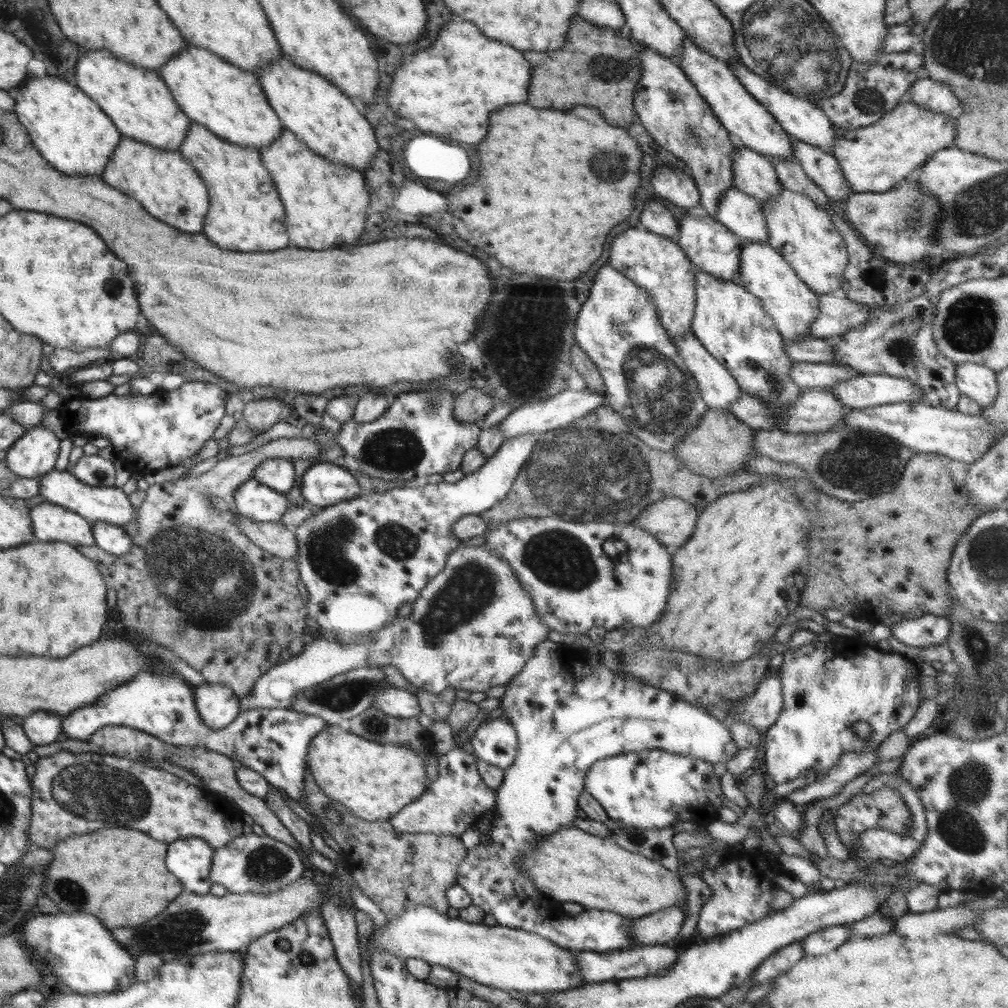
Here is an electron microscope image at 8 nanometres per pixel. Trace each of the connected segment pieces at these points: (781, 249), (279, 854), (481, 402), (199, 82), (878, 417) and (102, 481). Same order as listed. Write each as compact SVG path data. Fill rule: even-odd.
M783 188L774 199L762 204L761 209L770 247L782 254L798 278L812 291L836 295L848 265L849 254L848 246L828 213L805 194L787 188Z
M252 832L235 838L222 848L215 849L209 879L212 884L222 884L228 892L236 894L272 894L308 873L304 858L297 849L266 834L259 836Z
M470 387L456 396L453 417L459 422L480 423L494 407L494 399L488 393Z
M189 43L158 72L189 120L205 126L219 138L256 149L270 146L280 138L283 125L268 102L257 75L226 62L210 50Z
M892 402L866 408L847 407L841 428L878 431L891 436L902 446L916 453L933 452L969 465L982 458L995 444L995 428L987 423L982 410L975 415L964 414L958 409L935 407L926 403Z
M97 454L83 455L72 474L90 487L114 487L114 464Z

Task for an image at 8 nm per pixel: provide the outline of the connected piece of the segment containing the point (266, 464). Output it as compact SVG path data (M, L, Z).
M269 458L253 470L254 480L271 490L287 493L296 482L293 462L285 458Z

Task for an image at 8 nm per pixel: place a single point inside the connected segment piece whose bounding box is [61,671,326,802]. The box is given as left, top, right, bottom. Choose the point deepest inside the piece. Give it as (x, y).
(274, 742)

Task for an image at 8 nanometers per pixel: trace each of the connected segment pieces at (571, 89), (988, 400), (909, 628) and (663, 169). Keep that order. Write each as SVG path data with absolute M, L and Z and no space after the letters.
M575 14L570 21L570 28L566 35L566 42L558 50L536 52L524 50L523 55L534 70L534 78L530 80L530 94L528 104L534 108L552 108L552 110L570 110L574 106L596 106L604 114L606 122L612 126L630 126L635 114L634 97L637 82L642 74L642 65L635 42L630 40L627 31L603 29L586 22L580 15Z
M965 362L959 364L956 367L956 386L962 395L971 398L982 408L989 407L998 396L997 372L978 363Z
M925 614L915 619L904 619L891 626L891 635L906 645L926 647L944 644L950 632L950 621L944 616Z
M658 165L658 170L652 176L652 186L660 200L686 210L698 209L700 193L695 180L686 174L685 170L679 170L671 165Z

